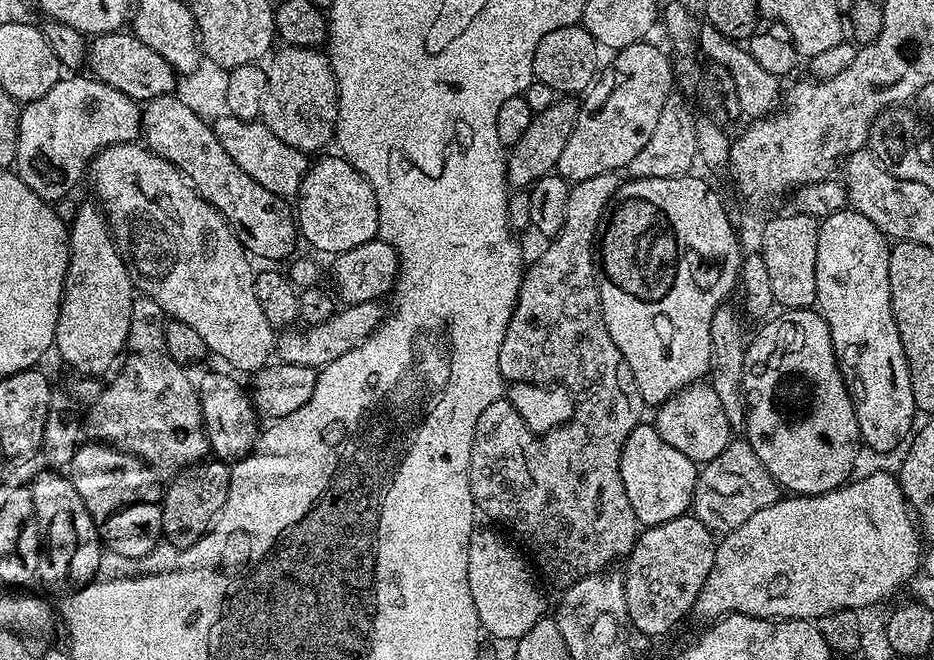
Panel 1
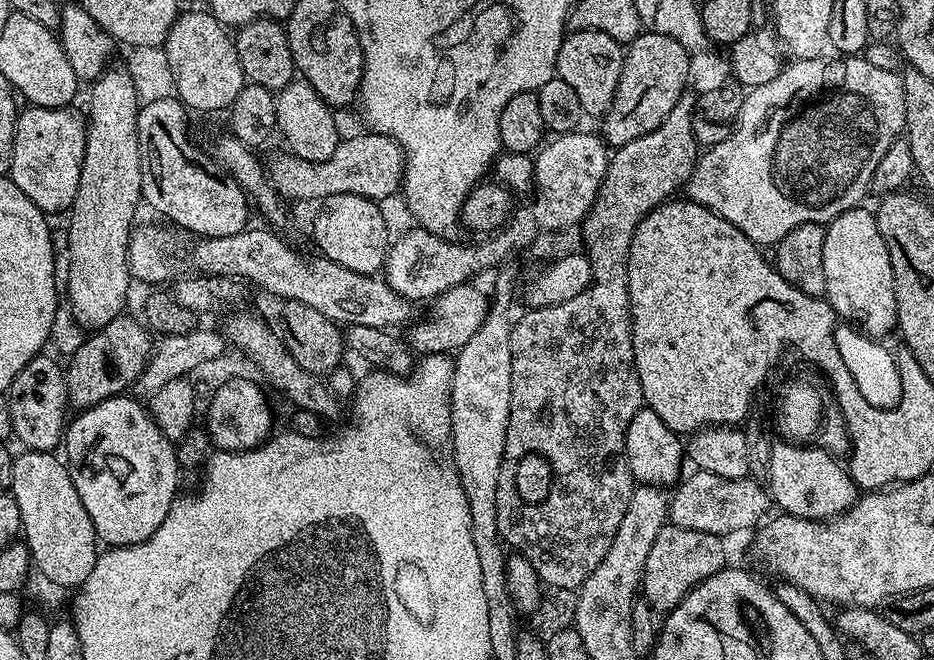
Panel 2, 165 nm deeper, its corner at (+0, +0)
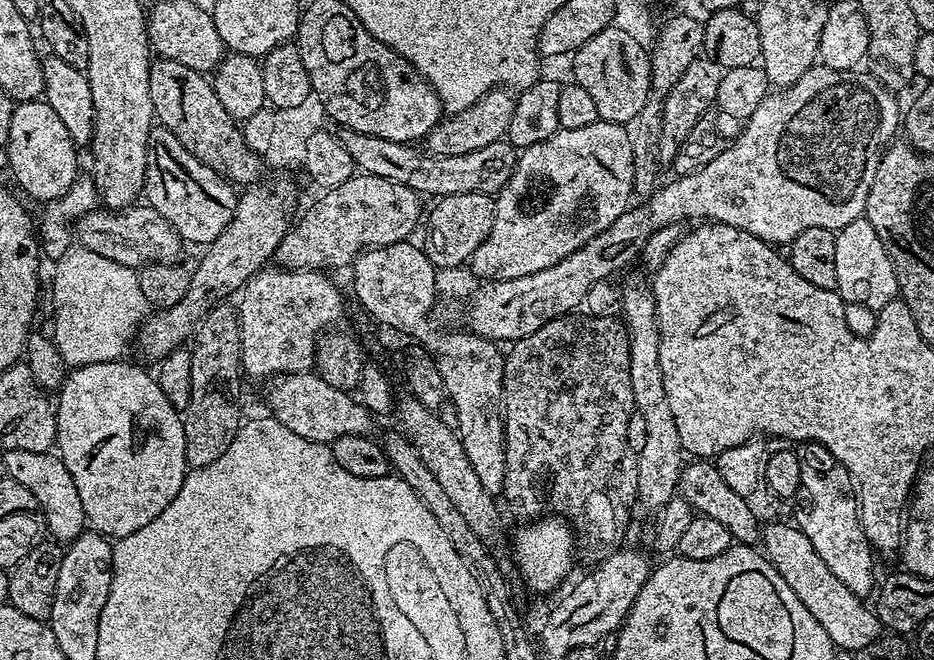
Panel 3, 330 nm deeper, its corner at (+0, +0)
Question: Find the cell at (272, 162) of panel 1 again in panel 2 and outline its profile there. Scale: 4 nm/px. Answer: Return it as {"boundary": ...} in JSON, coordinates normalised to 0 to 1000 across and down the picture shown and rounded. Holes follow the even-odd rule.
{"boundary":[[[390,197],[387,206],[365,211],[364,220],[349,239],[349,245],[328,245],[312,233],[296,236],[287,261],[287,274],[305,305],[338,303],[345,306],[358,294],[383,294],[406,306],[429,289],[433,270],[433,227],[416,206]]]}

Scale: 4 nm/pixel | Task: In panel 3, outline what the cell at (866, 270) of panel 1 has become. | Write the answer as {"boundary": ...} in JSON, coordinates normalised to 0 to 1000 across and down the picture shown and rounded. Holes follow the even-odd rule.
{"boundary":[[[922,330],[897,347],[893,367],[893,398],[897,409],[894,441],[909,462],[926,461],[929,467],[941,470],[960,453],[955,392],[949,385],[949,373],[944,373],[944,361],[940,361],[940,348],[936,348],[929,333]]]}

